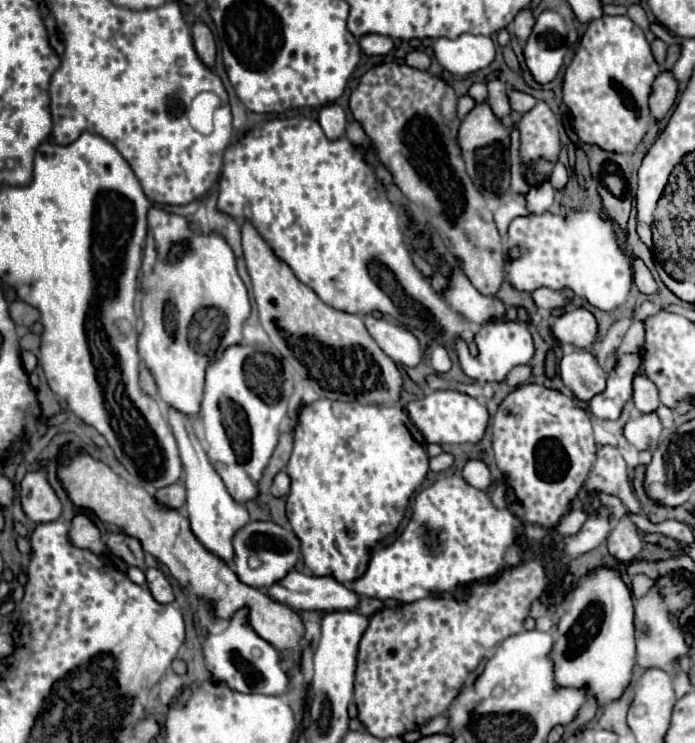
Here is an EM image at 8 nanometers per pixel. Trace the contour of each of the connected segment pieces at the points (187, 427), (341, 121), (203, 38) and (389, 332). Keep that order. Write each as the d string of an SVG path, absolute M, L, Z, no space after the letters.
M167 408L167 420L169 420L171 428L173 428L173 434L175 434L179 452L181 452L181 462L185 466L187 510L189 510L191 530L207 550L211 550L221 560L229 562L233 558L233 546L231 546L233 532L237 532L237 528L243 528L249 522L249 512L247 512L247 508L243 504L237 504L229 496L221 476L215 472L215 468L209 462L205 450L201 448L201 442L197 438L193 422L187 416L181 416L181 412L177 412L173 408Z
M327 104L325 108L321 108L319 112L319 124L323 128L323 132L327 134L327 138L341 138L345 136L345 126L347 126L347 118L343 108L339 108L339 104Z
M195 22L195 26L193 26L193 44L195 44L195 52L201 58L201 62L207 68L213 68L215 66L215 54L217 54L215 38L203 22Z
M373 316L363 318L369 334L377 340L379 348L403 366L417 366L421 362L421 348L417 338L403 326L377 320Z

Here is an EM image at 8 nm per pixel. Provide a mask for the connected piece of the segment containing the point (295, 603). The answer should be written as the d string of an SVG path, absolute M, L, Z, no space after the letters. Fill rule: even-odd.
M291 570L285 578L267 588L267 596L275 602L283 602L293 610L353 610L359 596L333 578L317 578L297 570Z

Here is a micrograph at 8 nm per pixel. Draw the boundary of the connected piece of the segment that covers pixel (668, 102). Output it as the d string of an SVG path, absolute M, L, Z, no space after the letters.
M661 72L655 82L653 82L653 90L649 96L649 112L653 120L661 120L671 106L675 104L677 98L677 80L673 78L671 72Z

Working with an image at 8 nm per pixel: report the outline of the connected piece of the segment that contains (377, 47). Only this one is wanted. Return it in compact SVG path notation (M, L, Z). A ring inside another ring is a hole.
M365 34L359 38L359 46L367 56L385 56L393 50L393 40L381 34Z

